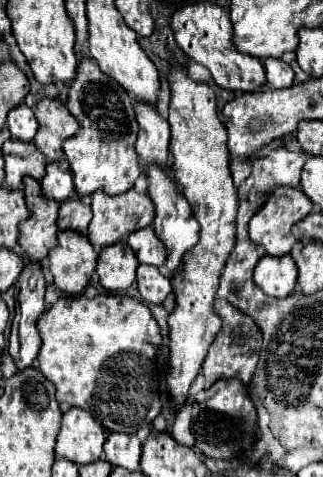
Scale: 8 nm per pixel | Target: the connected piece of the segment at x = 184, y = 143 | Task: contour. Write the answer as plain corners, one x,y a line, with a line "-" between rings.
173,62
169,74
171,102
169,102
169,126
171,126
171,172
179,184
183,196
191,204
193,218
199,222
199,240
183,254
183,266
173,274
171,286
175,296
175,310
169,314
169,360
167,360
167,394
171,402
181,408
187,400
187,392
195,376
201,372
203,358
219,332
219,318
213,312
213,300
219,288
221,270
235,246
235,210
239,208
237,190
229,172
227,130
219,120
215,106
215,92
207,84
199,84
187,76
187,72

